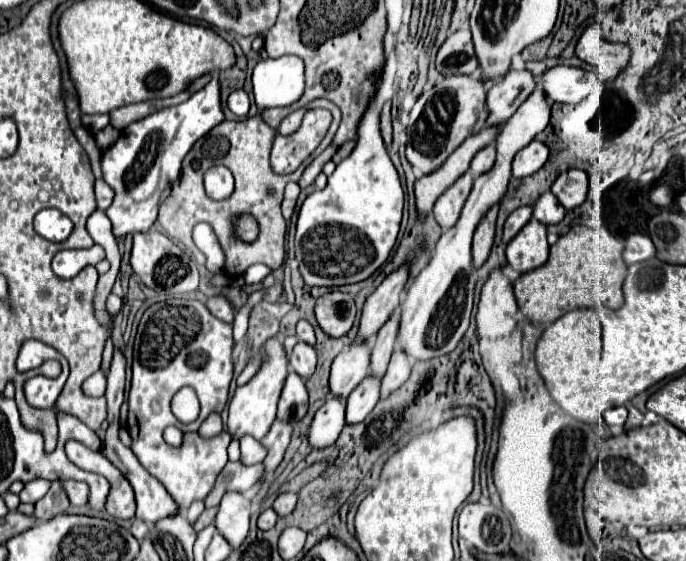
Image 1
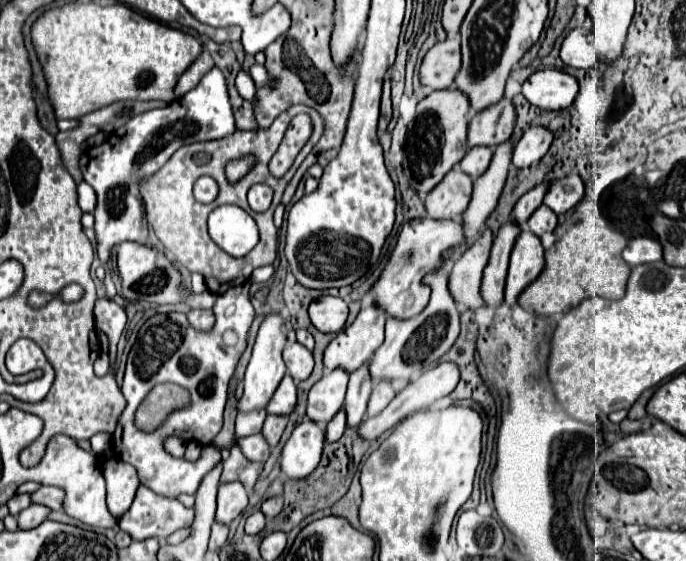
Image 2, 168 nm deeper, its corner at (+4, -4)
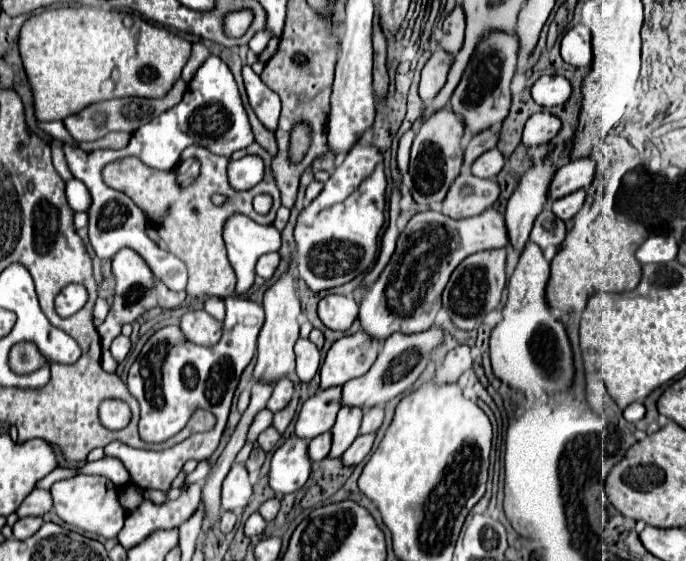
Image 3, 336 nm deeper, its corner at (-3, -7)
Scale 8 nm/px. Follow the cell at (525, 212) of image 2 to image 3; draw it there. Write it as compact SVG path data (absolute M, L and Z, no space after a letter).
M581 158L581 160L573 160L565 166L561 166L559 170L555 170L555 176L551 180L551 190L547 192L549 200L557 200L563 198L579 188L589 188L589 184L593 182L593 174L595 174L595 160L593 158Z

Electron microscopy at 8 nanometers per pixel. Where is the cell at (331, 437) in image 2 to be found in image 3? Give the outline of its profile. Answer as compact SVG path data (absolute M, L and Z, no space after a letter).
M325 432L323 436L317 436L309 442L309 452L311 452L311 460L317 462L317 460L323 460L327 458L329 450L331 450L331 432Z

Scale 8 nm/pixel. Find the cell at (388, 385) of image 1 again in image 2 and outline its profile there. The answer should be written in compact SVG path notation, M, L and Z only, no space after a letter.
M378 381L374 385L374 391L370 395L370 401L368 401L368 409L366 409L366 417L374 417L378 415L392 399L394 399L396 391L392 387L390 381Z

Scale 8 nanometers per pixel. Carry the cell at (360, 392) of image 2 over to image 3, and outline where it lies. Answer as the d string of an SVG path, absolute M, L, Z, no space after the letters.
M343 406L339 410L337 422L331 428L331 432L333 432L333 446L329 452L331 458L341 456L351 446L351 442L359 436L361 420L363 420L363 410L357 406Z

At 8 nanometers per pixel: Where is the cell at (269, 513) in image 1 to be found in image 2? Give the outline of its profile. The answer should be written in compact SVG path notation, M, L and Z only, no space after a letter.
M256 511L256 513L252 513L252 515L246 519L244 531L246 531L248 535L256 535L256 533L260 533L260 531L264 529L264 525L266 525L264 513L262 513L262 511Z

